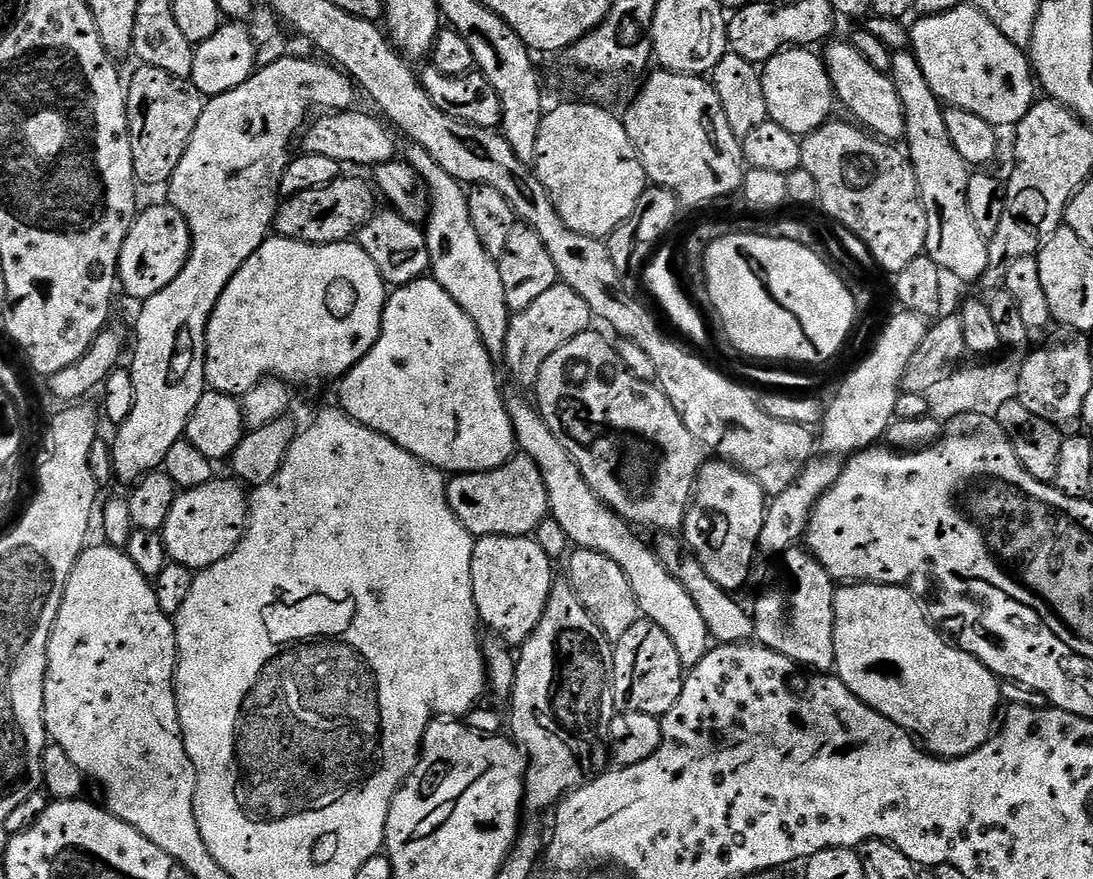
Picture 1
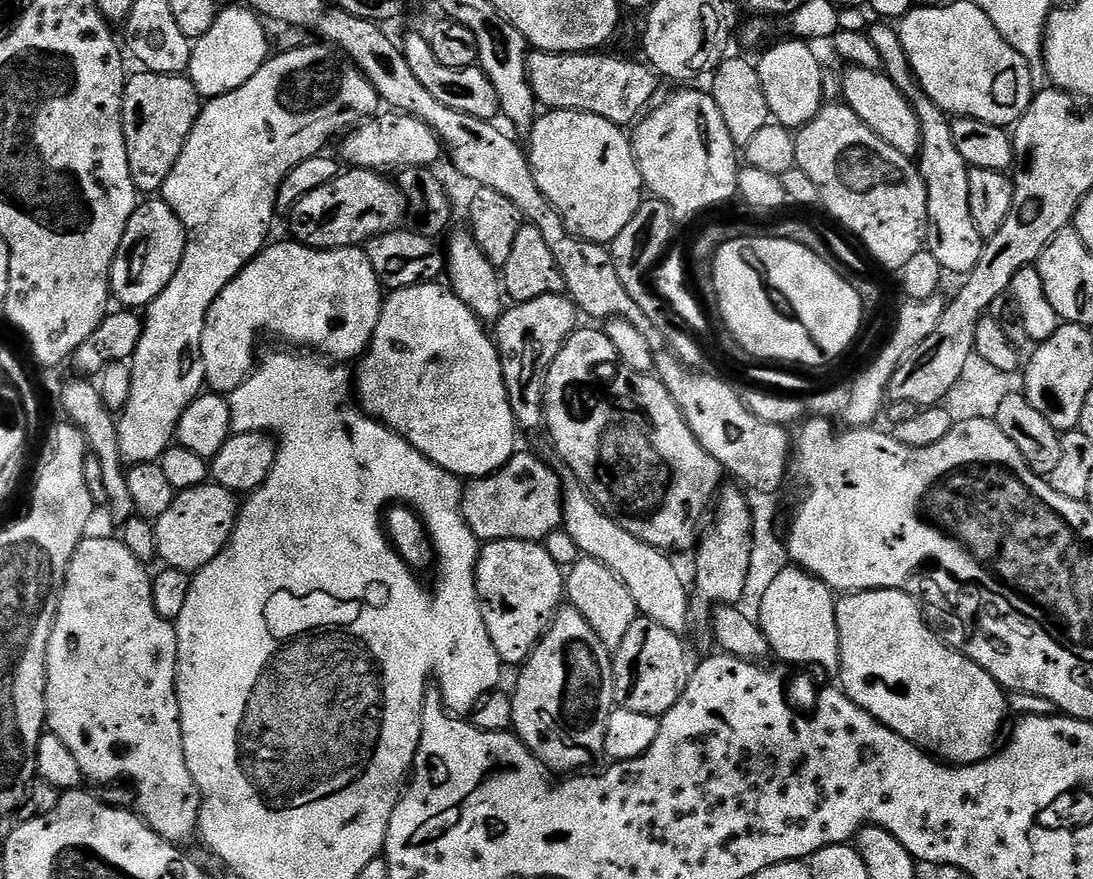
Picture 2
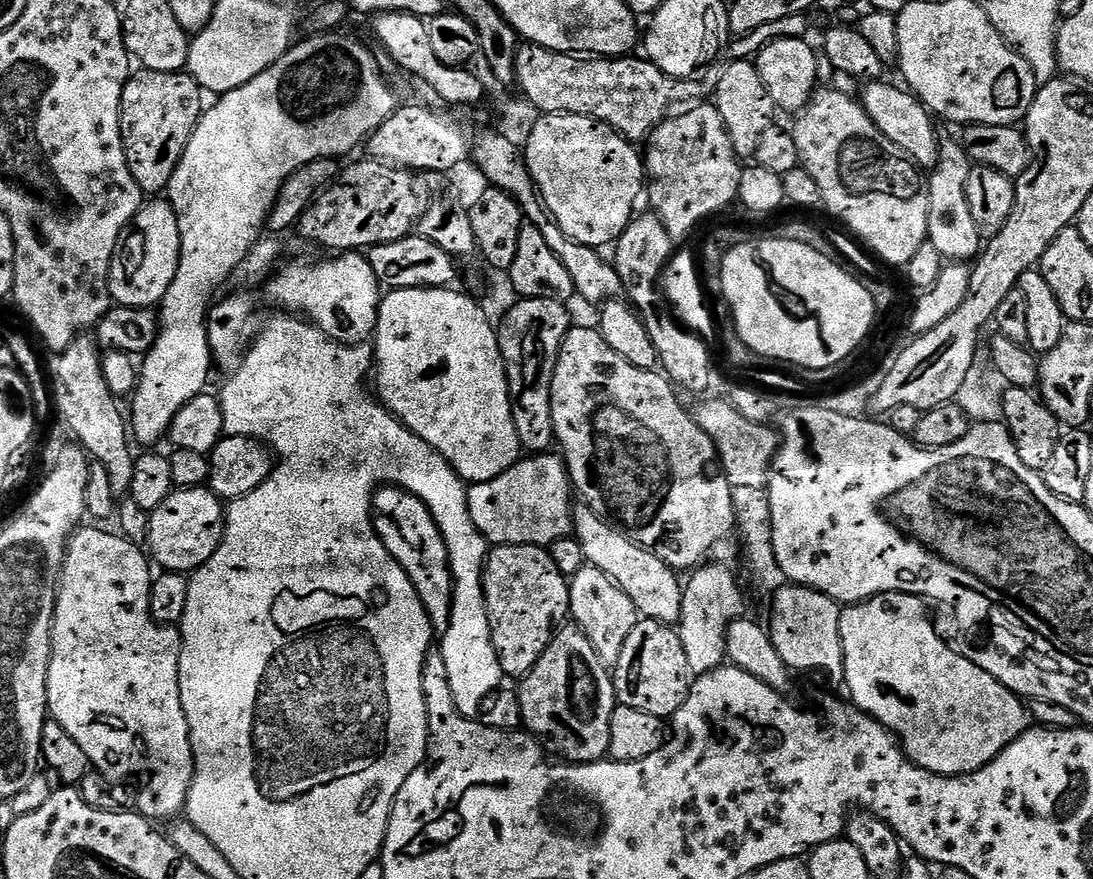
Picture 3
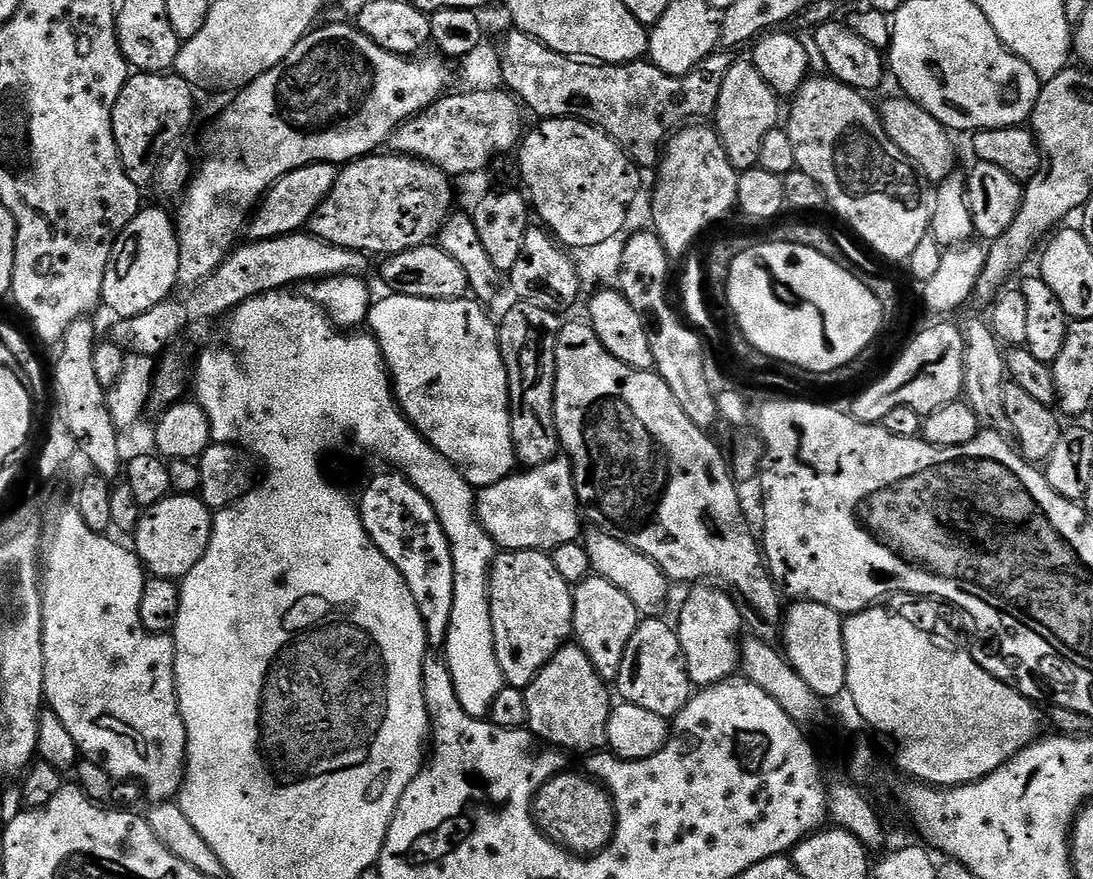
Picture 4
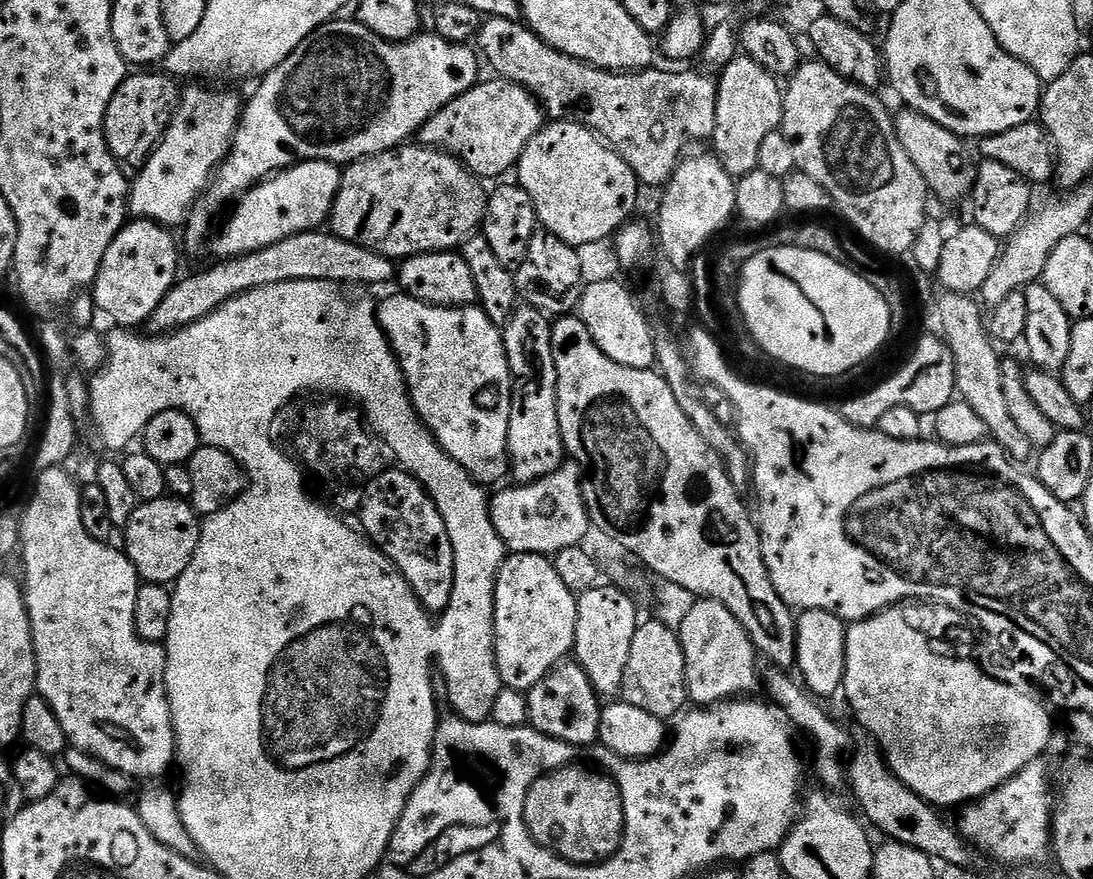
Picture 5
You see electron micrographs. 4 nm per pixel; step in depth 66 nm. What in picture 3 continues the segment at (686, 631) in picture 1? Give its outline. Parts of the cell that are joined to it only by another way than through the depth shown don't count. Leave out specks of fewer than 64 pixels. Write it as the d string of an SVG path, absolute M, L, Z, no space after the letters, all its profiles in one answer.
M583 502L575 505L572 527L588 564L609 576L628 595L630 602L634 602L637 613L643 619L657 620L658 623L669 626L679 625L684 590L682 580L676 577L679 575L669 564L662 562L650 550L638 546L630 537L622 535L602 518L598 518L598 514L594 514L594 510L590 510Z

